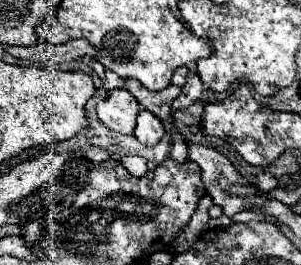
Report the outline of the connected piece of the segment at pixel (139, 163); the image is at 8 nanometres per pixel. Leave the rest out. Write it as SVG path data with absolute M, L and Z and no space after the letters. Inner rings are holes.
M123 156L121 163L135 177L142 177L148 172L147 161L140 156Z

